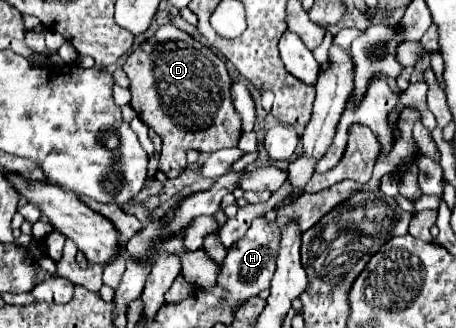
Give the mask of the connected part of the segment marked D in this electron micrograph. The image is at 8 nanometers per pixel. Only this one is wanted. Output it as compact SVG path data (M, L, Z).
M165 24L151 40L145 40L129 54L123 70L131 80L133 110L163 140L159 170L165 172L167 178L175 178L187 166L185 152L191 148L199 152L217 152L237 146L241 138L241 120L231 104L227 66L201 42Z

